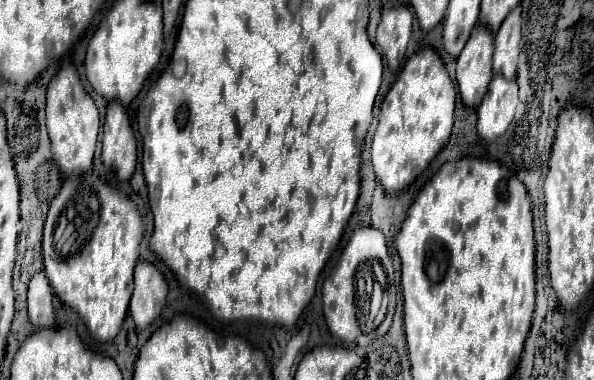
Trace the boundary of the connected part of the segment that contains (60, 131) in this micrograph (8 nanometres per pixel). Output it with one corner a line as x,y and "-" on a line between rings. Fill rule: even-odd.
66,61
60,65
58,73
48,83
46,93
46,127
52,143
52,157
60,169
60,173
84,173
92,167
94,149
98,141
98,129
100,129
100,117
98,109
92,101
92,97
84,91
78,71
74,63

